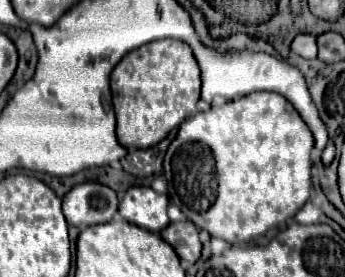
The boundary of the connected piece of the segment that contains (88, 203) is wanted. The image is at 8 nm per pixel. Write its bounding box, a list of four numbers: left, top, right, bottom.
[63,182,119,228]

